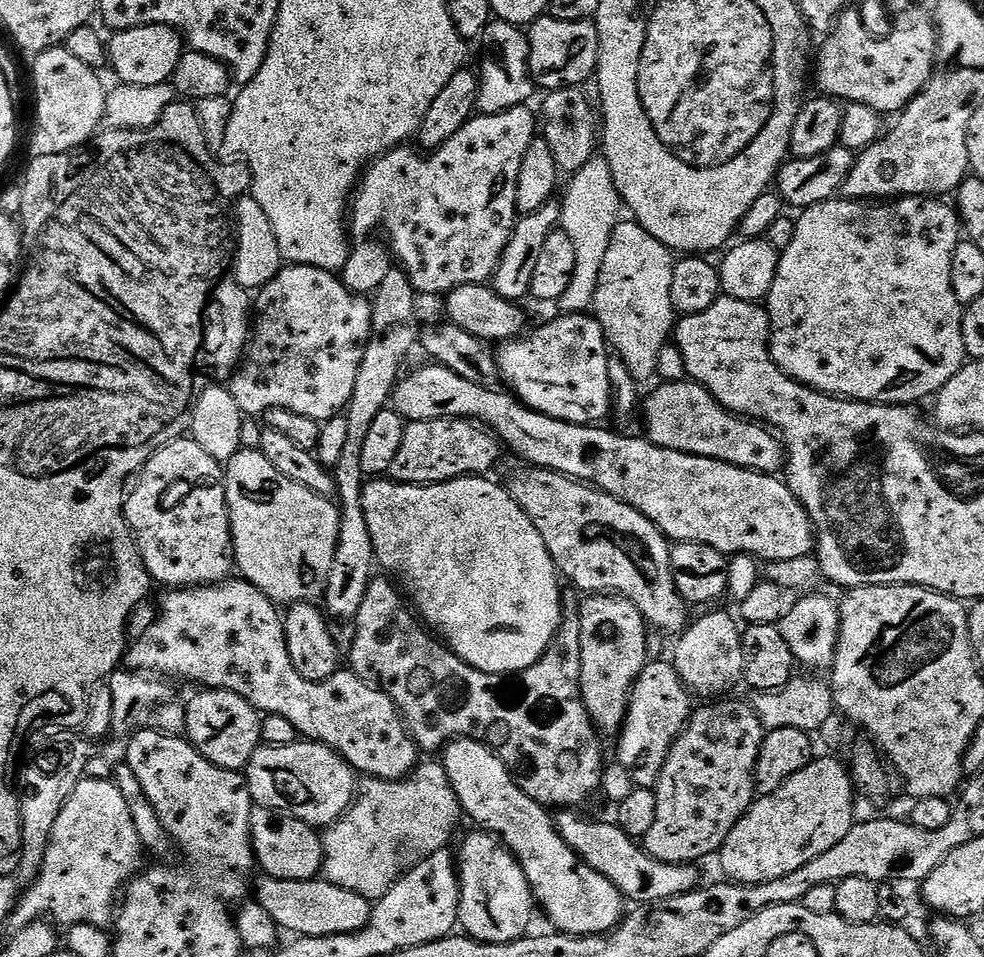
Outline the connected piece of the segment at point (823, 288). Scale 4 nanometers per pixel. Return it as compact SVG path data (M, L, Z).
M902 196L887 202L861 202L847 198L833 198L803 209L795 217L796 229L790 246L780 253L778 274L766 301L772 360L786 375L801 380L808 388L817 388L828 396L845 400L861 400L867 404L915 405L916 400L927 401L935 397L958 370L966 363L962 318L964 308L954 298L954 286L950 286L950 258L962 239L962 221L951 203L930 196Z

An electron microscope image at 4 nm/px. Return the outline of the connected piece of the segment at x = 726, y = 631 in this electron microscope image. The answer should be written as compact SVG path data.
M710 612L696 619L679 635L672 663L685 687L695 695L718 698L743 679L745 658L742 655L741 625L726 612Z

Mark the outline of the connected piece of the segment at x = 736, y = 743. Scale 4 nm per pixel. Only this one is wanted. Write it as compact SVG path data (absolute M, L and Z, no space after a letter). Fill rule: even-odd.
M728 699L705 703L708 704L705 708L697 707L689 716L680 737L672 743L660 781L654 789L658 798L658 815L654 817L650 834L646 834L642 841L644 851L658 862L696 864L711 852L712 855L719 853L730 830L734 830L734 826L757 799L756 763L766 729L751 703Z

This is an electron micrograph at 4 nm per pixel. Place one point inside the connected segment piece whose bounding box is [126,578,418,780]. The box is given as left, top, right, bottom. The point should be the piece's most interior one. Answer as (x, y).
(228, 635)

